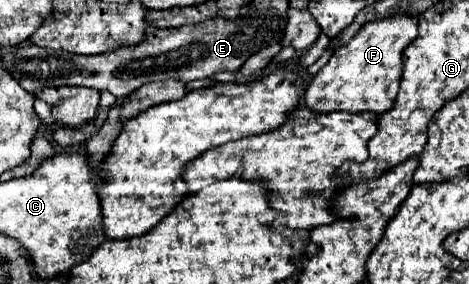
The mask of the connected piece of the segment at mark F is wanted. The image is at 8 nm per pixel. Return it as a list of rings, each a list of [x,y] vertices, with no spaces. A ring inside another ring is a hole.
[[[391,17],[391,21],[375,21],[363,25],[363,29],[347,43],[343,49],[337,49],[325,67],[311,79],[309,87],[303,93],[307,109],[313,113],[381,113],[393,107],[393,101],[399,91],[399,77],[403,71],[403,49],[417,37],[417,17]]]

